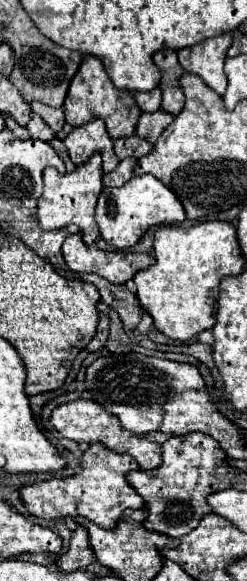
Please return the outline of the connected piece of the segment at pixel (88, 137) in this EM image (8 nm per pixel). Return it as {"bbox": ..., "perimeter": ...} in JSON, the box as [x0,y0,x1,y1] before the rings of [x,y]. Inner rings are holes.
{"bbox":[63,119,119,173],"perimeter":[[[93,119],[81,127],[75,127],[65,139],[63,139],[71,161],[75,165],[81,165],[87,161],[95,151],[103,155],[103,173],[109,173],[117,167],[119,159],[113,151],[113,139],[109,137],[105,123],[101,119]]]}

